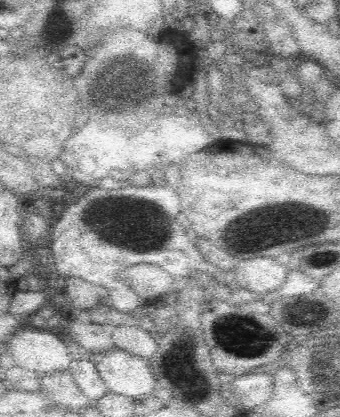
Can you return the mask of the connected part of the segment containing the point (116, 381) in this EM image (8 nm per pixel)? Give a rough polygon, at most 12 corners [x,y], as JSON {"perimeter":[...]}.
{"perimeter":[[115,346],[92,354],[109,392],[151,392],[145,358]]}

